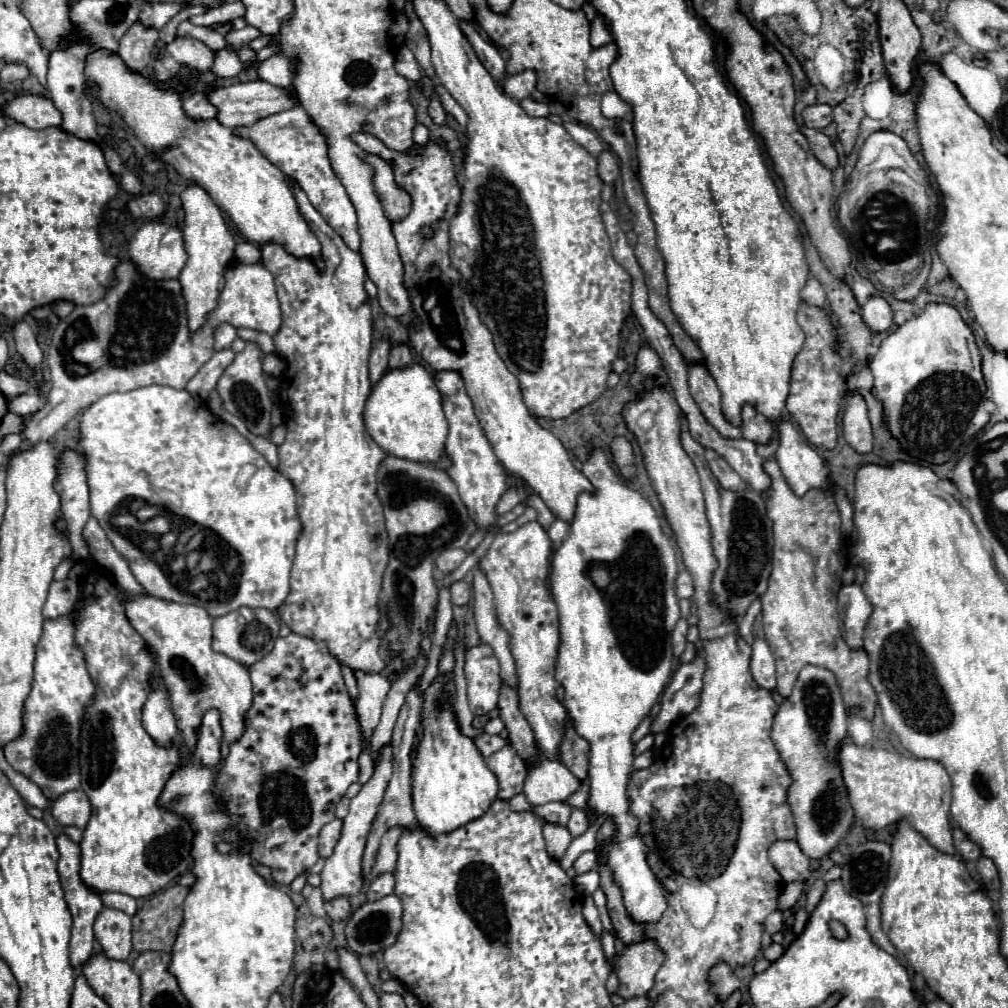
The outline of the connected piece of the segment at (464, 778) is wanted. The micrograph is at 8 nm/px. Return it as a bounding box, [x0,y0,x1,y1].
[412,675,498,835]

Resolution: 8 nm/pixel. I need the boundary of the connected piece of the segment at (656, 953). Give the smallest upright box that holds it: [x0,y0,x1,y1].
[616,939,664,999]

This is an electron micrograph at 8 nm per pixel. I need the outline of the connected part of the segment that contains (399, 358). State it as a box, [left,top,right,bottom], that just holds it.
[388,343,412,369]

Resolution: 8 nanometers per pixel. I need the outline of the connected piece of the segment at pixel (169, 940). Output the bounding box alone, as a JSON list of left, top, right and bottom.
[132,883,190,953]

